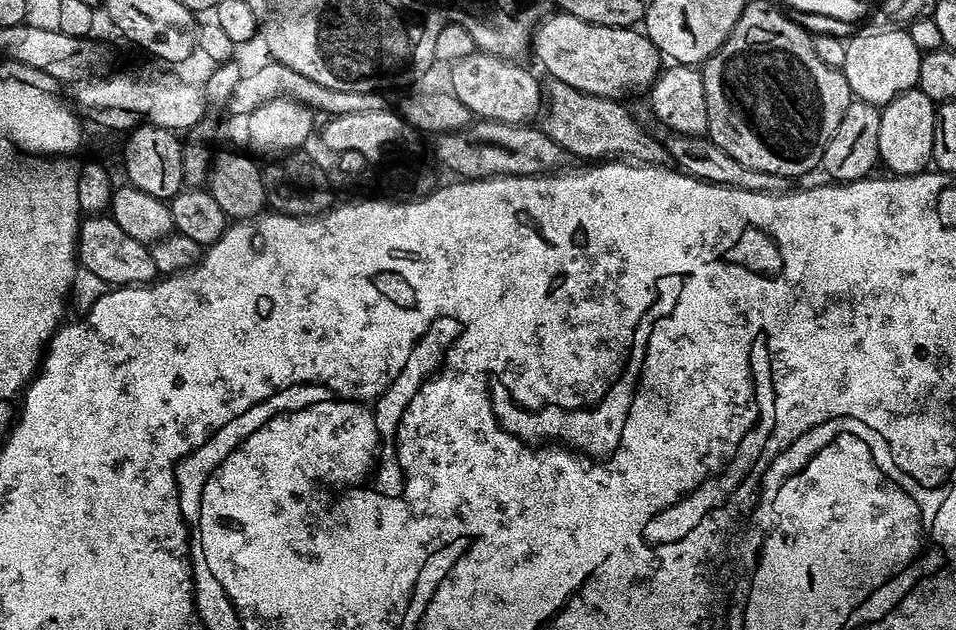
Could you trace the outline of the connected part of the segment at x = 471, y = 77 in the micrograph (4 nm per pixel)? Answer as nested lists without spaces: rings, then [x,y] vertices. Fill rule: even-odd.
[[[475,51],[471,52],[466,58],[455,61],[451,65],[452,68],[452,85],[450,85],[450,91],[452,95],[458,98],[458,102],[462,102],[462,106],[466,106],[469,110],[469,113],[473,117],[479,118],[481,120],[497,120],[498,122],[506,122],[507,124],[523,124],[525,122],[531,121],[531,116],[535,117],[537,113],[541,111],[542,108],[542,84],[539,84],[522,65],[516,64],[520,62],[513,62],[511,59],[502,57],[502,56],[491,56],[488,52]]]

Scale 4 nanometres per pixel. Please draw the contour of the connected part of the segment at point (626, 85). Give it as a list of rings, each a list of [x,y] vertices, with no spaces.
[[[563,10],[557,13],[544,21],[541,19],[530,36],[530,48],[536,51],[551,79],[566,82],[566,86],[574,86],[579,92],[613,98],[651,89],[662,71],[662,57],[643,31],[632,26],[615,28],[609,24],[591,24]]]

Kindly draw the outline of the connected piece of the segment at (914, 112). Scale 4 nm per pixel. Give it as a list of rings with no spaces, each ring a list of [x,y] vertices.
[[[919,87],[903,92],[883,105],[878,126],[879,163],[885,164],[889,168],[887,171],[893,176],[917,176],[919,172],[925,171],[933,163],[937,119],[937,105]]]

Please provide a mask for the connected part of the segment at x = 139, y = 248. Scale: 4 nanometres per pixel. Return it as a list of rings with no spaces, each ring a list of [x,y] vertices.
[[[94,214],[81,221],[76,250],[79,265],[106,283],[106,286],[133,287],[149,284],[159,275],[150,248],[136,238],[131,238],[130,234],[125,233],[122,227],[106,214]]]

